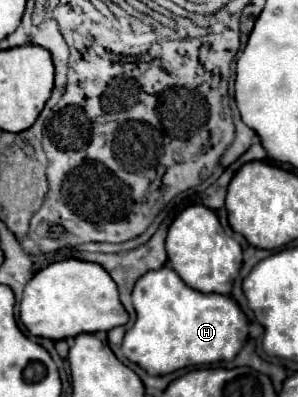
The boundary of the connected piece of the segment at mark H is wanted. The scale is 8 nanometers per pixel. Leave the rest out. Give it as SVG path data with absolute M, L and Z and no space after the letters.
M169 266L147 272L147 276L137 280L133 288L133 306L137 320L125 334L121 352L153 376L187 366L233 360L249 336L247 316L231 296L197 292L183 284L179 274Z

